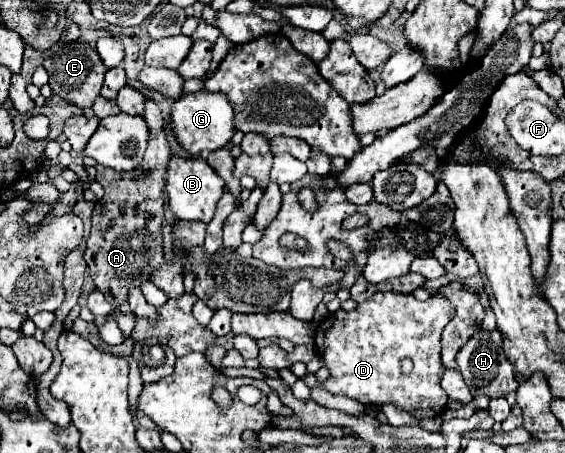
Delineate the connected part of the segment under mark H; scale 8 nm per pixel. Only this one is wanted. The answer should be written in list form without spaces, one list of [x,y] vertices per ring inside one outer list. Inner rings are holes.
[[[493,329],[493,331],[477,331],[477,335],[473,339],[469,339],[461,351],[457,353],[457,369],[461,371],[469,391],[473,397],[485,395],[489,399],[495,397],[507,397],[509,393],[517,391],[517,375],[513,371],[513,363],[509,363],[505,351],[503,351],[503,339],[501,339],[501,331]]]

